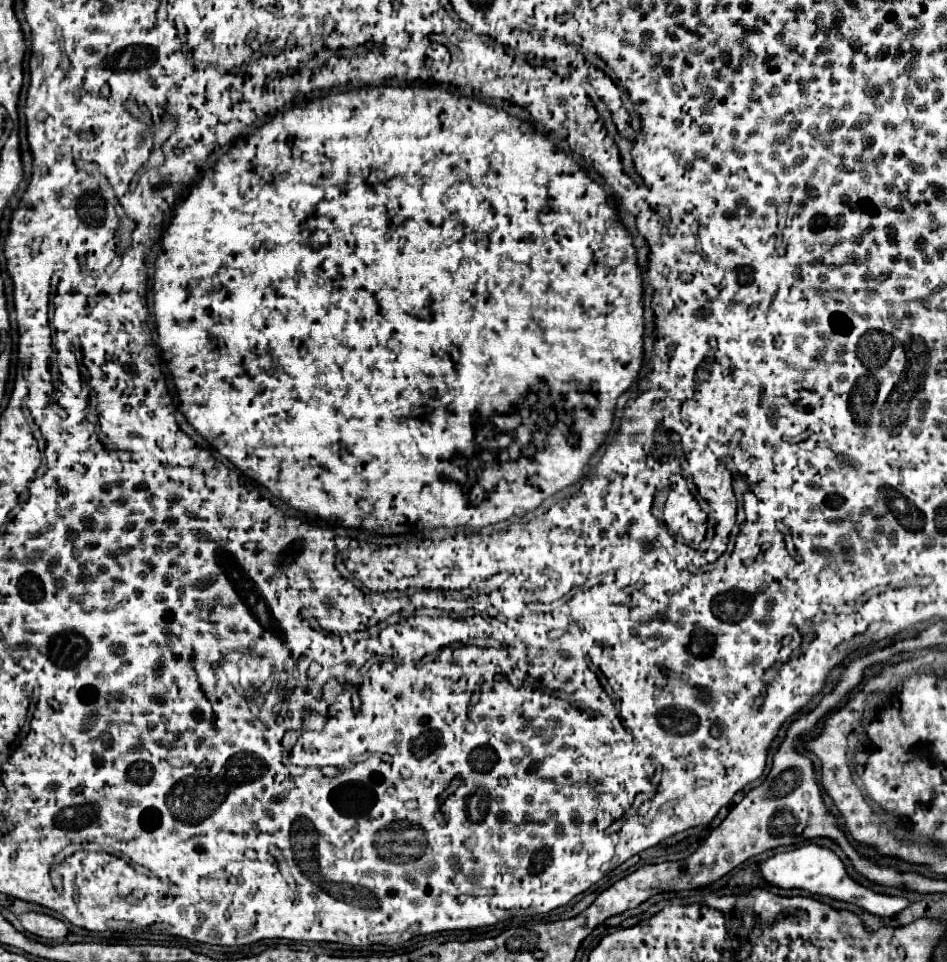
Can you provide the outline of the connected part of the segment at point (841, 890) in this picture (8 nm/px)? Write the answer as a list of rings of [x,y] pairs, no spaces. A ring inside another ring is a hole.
[[[814,843],[792,849],[792,851],[784,851],[784,853],[776,853],[774,857],[762,861],[758,865],[762,879],[772,885],[772,887],[780,887],[780,889],[802,889],[808,891],[810,895],[822,895],[822,897],[830,897],[834,901],[846,901],[846,903],[854,903],[860,909],[878,915],[878,917],[892,917],[896,913],[900,913],[902,909],[908,907],[908,901],[904,897],[890,897],[890,895],[882,895],[882,893],[874,893],[866,887],[862,887],[860,883],[852,881],[846,873],[844,863],[826,847],[818,847]]]

